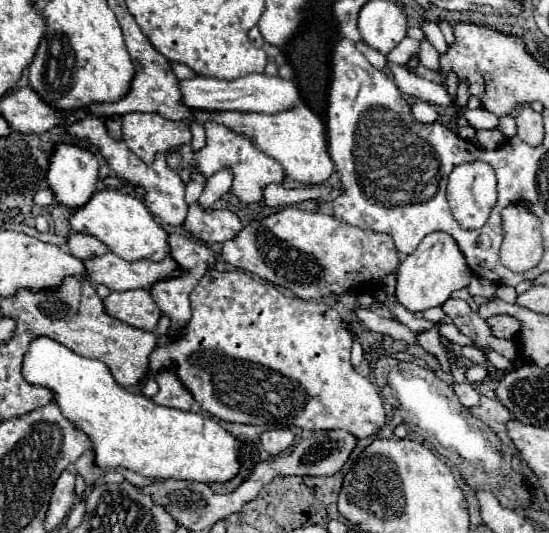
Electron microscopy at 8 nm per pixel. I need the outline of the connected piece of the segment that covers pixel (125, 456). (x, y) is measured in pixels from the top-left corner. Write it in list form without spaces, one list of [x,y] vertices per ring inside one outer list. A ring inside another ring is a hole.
[[[38,337],[30,343],[30,351],[24,355],[22,375],[28,383],[48,387],[56,393],[56,403],[62,415],[92,439],[98,467],[124,467],[152,479],[184,479],[200,483],[226,483],[240,473],[240,443],[230,431],[220,427],[218,421],[202,413],[160,407],[152,403],[152,399],[120,387],[114,383],[108,367],[102,361],[82,357],[48,337]]]

